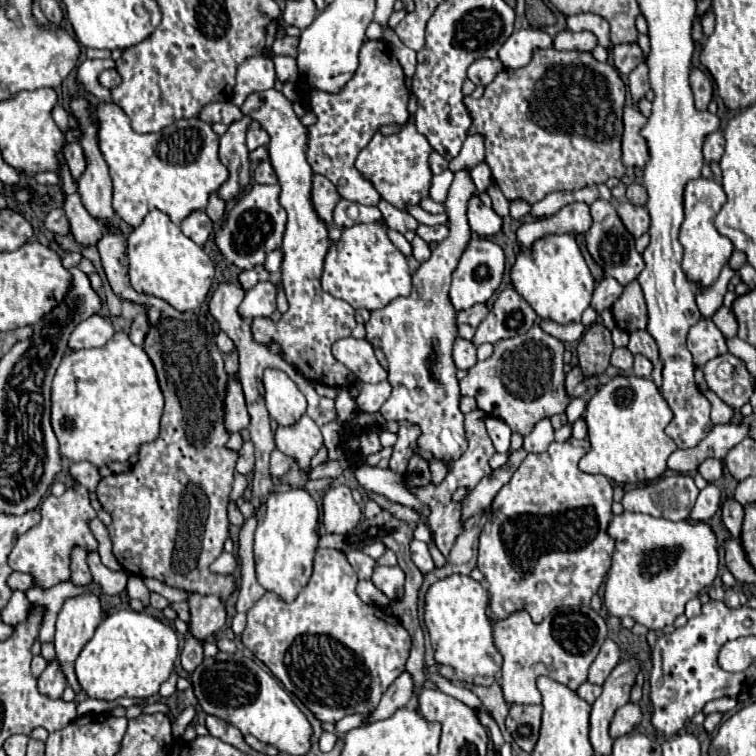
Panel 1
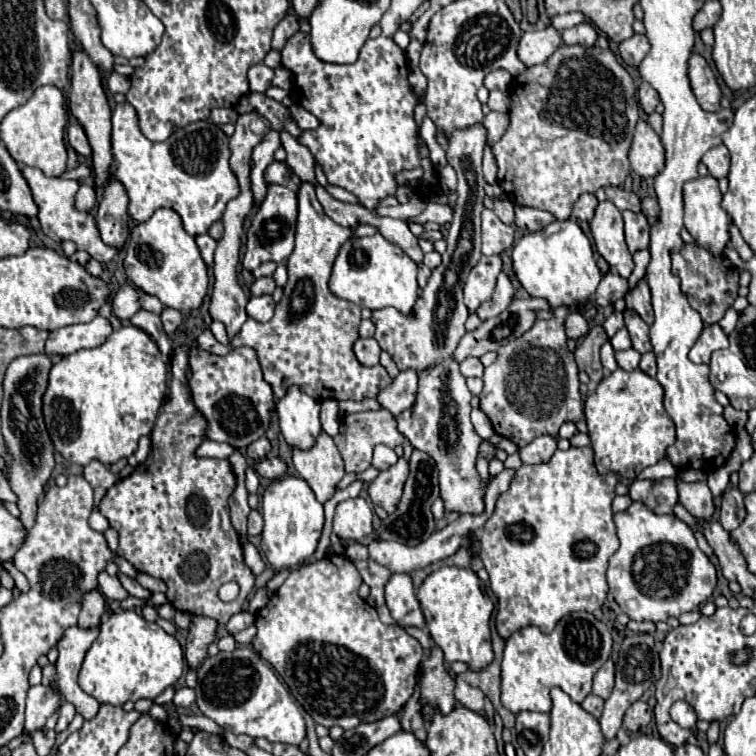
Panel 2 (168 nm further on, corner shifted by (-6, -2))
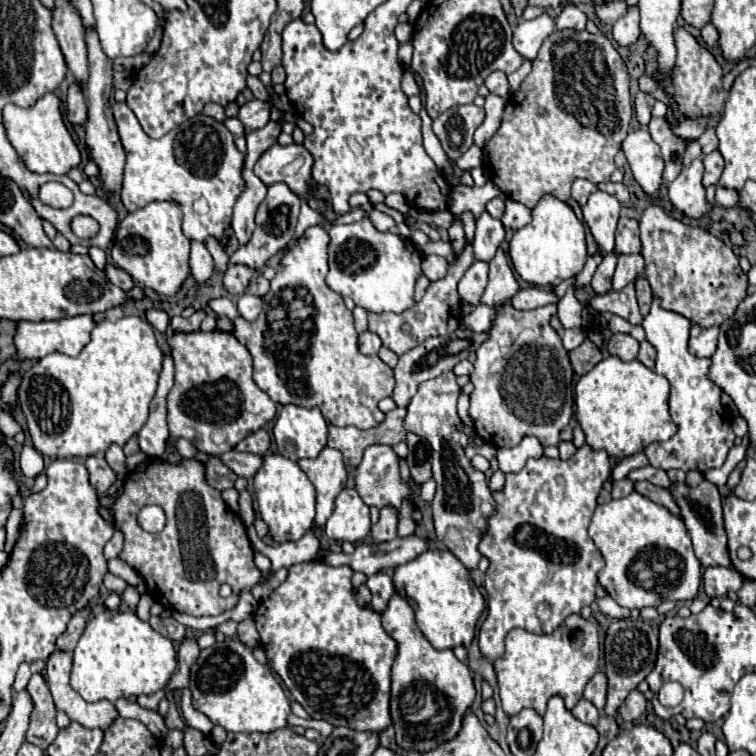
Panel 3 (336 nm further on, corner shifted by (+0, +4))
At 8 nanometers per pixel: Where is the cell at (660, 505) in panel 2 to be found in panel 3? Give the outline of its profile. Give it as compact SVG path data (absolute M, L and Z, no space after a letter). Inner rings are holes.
M621 479L621 481L615 481L615 483L613 483L613 491L611 491L611 495L613 495L615 499L621 499L621 497L629 495L631 491L633 491L633 481L629 481L629 479Z

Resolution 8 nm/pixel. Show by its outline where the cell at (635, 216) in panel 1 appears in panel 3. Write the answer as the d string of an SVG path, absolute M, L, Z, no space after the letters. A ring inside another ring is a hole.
M621 217L615 233L615 253L639 253L641 251L641 241L639 241L639 221L637 219L627 219Z

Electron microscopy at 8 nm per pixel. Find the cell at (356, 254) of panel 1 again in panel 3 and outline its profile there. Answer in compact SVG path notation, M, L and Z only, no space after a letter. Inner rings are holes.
M369 217L353 223L333 223L329 233L329 275L327 285L343 295L351 297L355 305L371 313L403 313L413 307L415 281L421 275L421 255L409 239L395 233L381 233L373 227Z

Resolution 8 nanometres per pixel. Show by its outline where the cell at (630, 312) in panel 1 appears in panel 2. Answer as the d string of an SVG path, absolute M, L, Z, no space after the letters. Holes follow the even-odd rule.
M641 279L637 283L637 287L633 291L627 293L625 297L625 307L635 311L647 325L653 323L653 309L651 309L651 293L649 293L649 285L645 279Z

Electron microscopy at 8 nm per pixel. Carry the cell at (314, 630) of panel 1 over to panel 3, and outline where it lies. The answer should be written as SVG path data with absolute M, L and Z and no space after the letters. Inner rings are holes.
M321 561L293 565L289 567L287 581L277 587L269 599L259 603L255 623L261 635L261 647L271 659L273 671L283 679L293 699L301 703L313 719L327 721L333 727L381 733L391 725L389 687L397 643L381 627L381 615L377 611L357 605L351 575L353 571L347 565L329 567Z

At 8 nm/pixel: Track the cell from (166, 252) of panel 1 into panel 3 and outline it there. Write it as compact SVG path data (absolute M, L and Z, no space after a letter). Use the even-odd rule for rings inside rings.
M149 203L147 207L129 213L117 227L111 257L135 283L161 295L175 295L181 289L181 283L189 277L189 239L181 231L181 209L177 203Z

